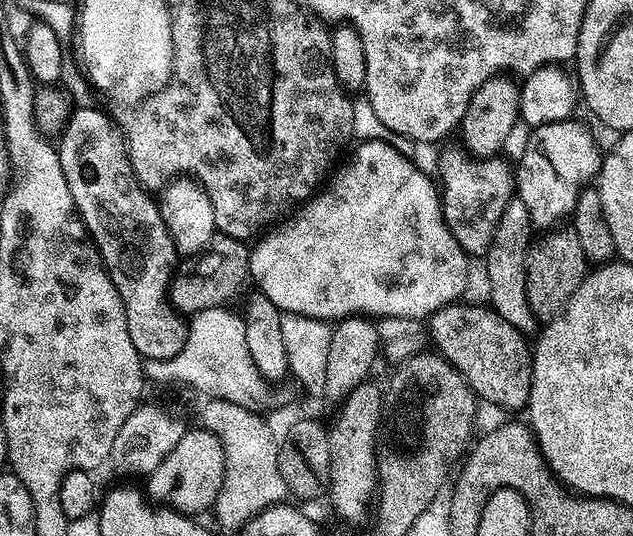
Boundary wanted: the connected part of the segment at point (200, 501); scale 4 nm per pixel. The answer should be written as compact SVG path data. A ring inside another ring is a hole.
M189 428L181 436L177 448L151 471L146 489L151 489L156 499L180 514L199 516L202 510L210 511L214 507L224 476L225 452L219 437L202 428Z

